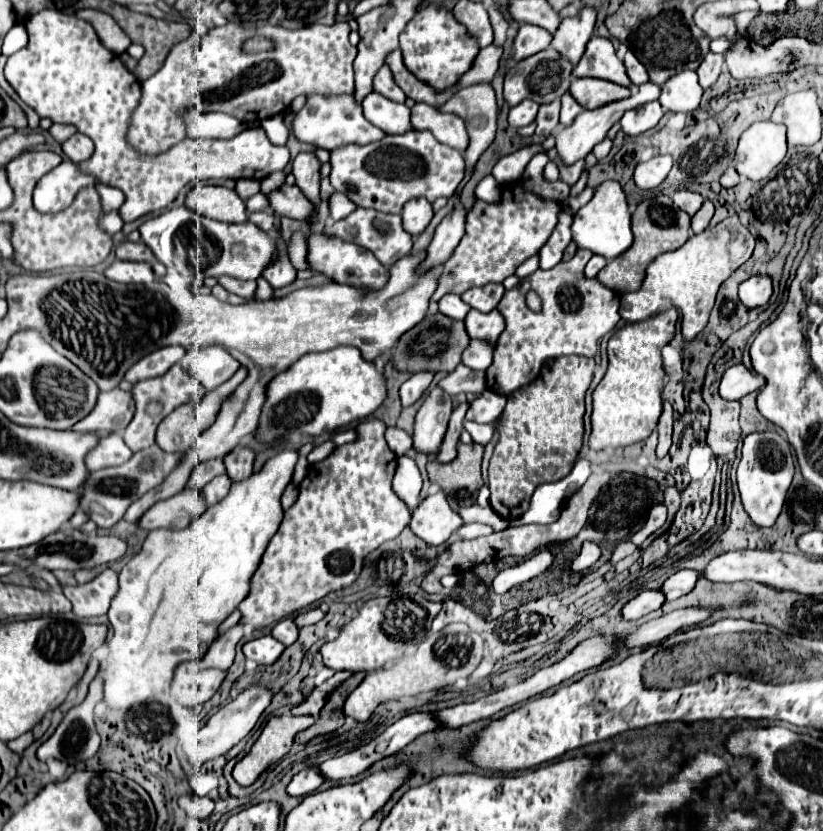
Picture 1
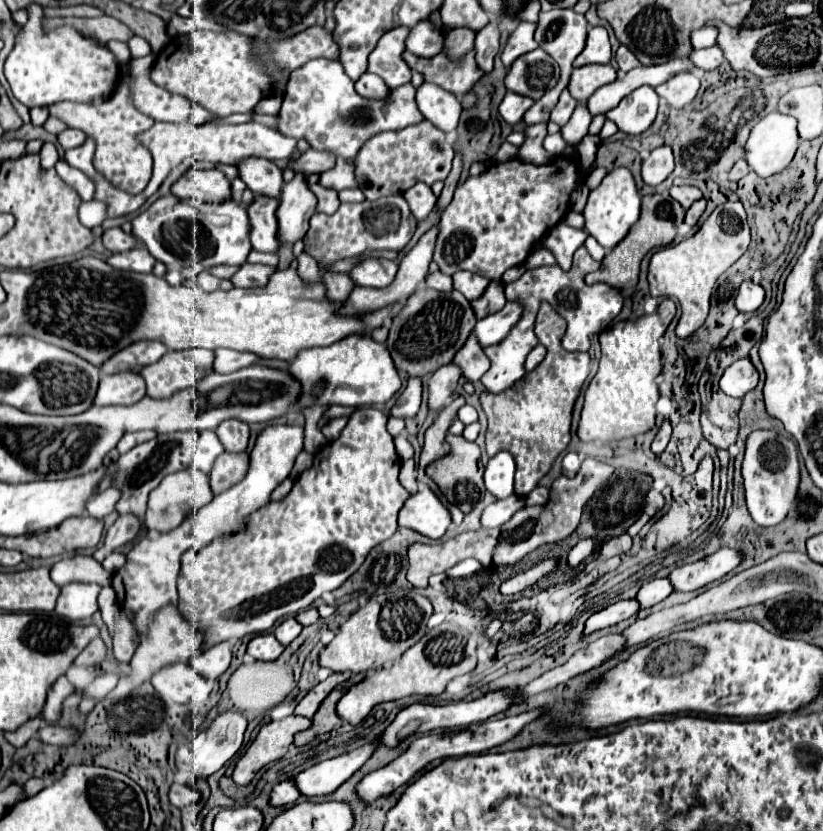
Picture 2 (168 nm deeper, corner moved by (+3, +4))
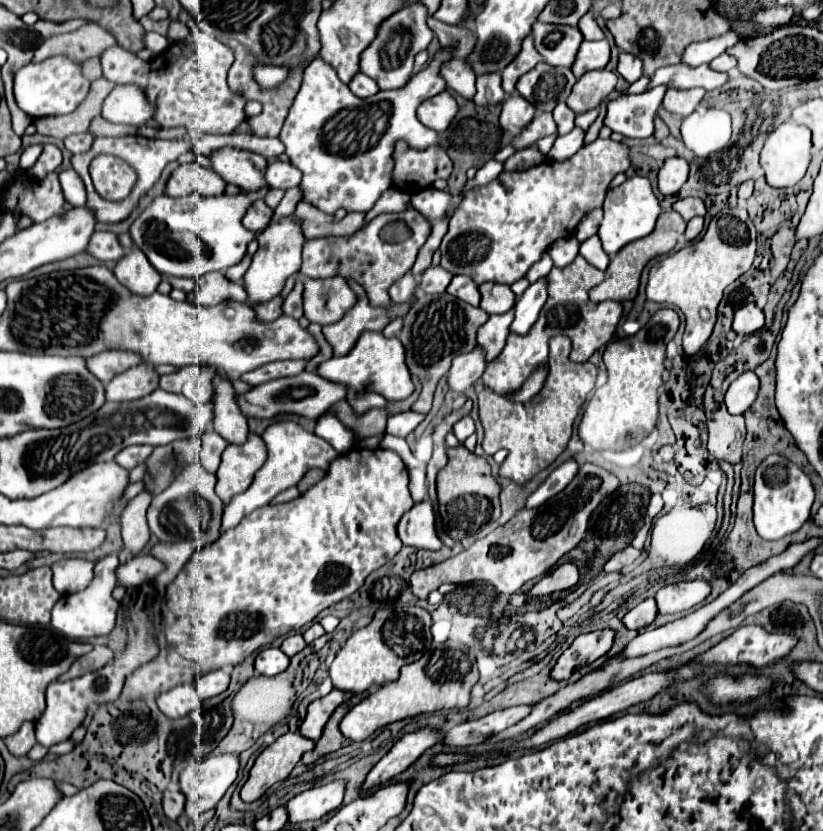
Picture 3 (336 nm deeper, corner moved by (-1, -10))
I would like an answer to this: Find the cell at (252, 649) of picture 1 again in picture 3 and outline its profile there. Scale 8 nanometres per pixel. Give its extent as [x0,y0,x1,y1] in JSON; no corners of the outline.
[256,647,290,677]

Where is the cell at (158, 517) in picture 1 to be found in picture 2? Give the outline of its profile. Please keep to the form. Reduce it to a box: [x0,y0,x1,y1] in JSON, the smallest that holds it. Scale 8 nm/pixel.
[144,469,212,531]

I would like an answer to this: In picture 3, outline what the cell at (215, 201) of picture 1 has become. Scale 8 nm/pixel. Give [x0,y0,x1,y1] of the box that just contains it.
[166,163,226,197]

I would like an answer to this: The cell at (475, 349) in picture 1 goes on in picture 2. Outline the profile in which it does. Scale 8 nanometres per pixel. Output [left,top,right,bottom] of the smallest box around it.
[472,303,520,347]

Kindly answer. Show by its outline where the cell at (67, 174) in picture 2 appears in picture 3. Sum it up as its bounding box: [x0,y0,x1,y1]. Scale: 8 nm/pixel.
[60,169,86,207]

